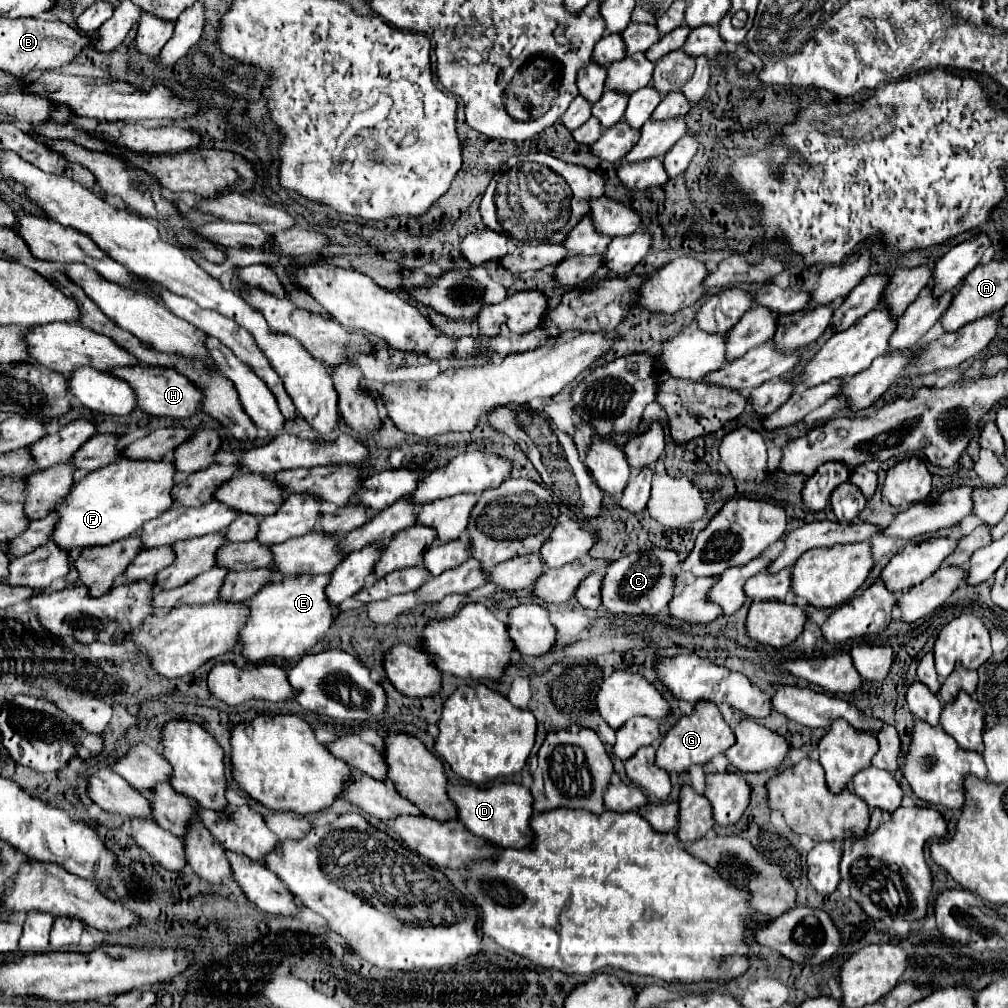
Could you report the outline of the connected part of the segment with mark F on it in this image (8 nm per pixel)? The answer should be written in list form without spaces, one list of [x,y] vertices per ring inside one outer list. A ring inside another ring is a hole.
[[[116,460],[96,472],[86,474],[80,482],[72,486],[66,500],[54,506],[58,520],[50,534],[50,540],[62,550],[86,548],[86,546],[108,546],[112,542],[124,540],[140,528],[140,524],[160,516],[172,508],[174,500],[170,490],[174,486],[172,462],[136,462],[136,460]]]

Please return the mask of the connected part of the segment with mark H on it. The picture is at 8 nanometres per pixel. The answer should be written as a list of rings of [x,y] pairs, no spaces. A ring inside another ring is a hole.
[[[140,366],[140,368],[116,368],[112,372],[114,376],[120,376],[122,380],[128,380],[132,388],[136,388],[138,396],[138,408],[142,408],[146,414],[152,416],[168,416],[168,418],[190,418],[196,412],[200,412],[202,392],[180,372],[174,368],[160,368],[160,366]],[[156,372],[162,372],[162,376],[152,376]]]

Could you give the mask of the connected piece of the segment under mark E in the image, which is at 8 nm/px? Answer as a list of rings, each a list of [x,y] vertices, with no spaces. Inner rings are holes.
[[[328,574],[318,576],[298,576],[282,580],[280,584],[266,584],[248,600],[248,618],[238,632],[238,648],[250,664],[260,664],[270,656],[294,658],[304,656],[310,648],[328,632],[338,608],[328,604],[324,588],[328,584]]]

